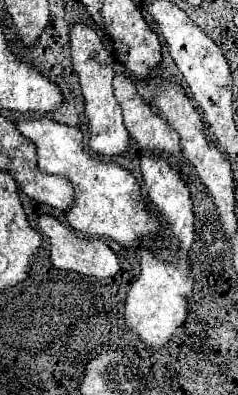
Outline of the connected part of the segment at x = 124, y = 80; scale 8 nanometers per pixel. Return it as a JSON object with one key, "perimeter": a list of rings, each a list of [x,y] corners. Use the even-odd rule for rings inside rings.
{"perimeter":[[[116,74],[114,92],[124,112],[124,126],[136,138],[136,142],[144,150],[180,158],[178,134],[162,120],[160,114],[152,112],[150,104],[146,104],[134,88],[134,80],[126,74]]]}

